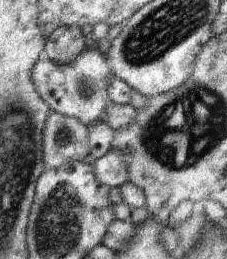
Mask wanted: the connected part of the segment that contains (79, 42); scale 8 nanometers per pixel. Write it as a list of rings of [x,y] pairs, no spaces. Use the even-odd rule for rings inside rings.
[[[63,26],[46,38],[42,57],[60,64],[73,62],[81,50],[85,50],[89,39],[77,26]]]

